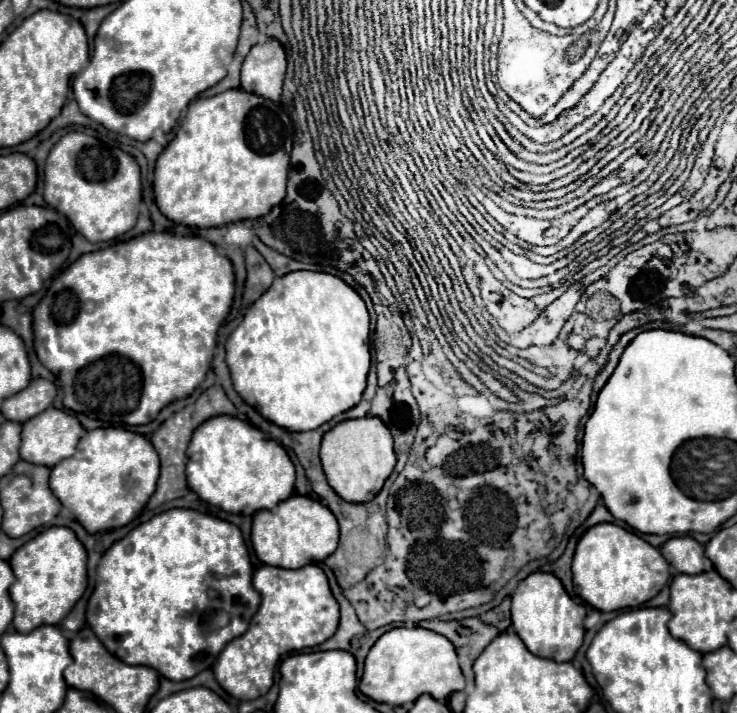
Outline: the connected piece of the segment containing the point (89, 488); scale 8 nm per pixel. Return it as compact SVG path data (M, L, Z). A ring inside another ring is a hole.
M96 428L86 432L74 456L56 464L50 472L54 496L68 508L86 532L106 532L132 522L154 494L160 460L154 446L140 434L124 428ZM122 486L126 496L122 498Z

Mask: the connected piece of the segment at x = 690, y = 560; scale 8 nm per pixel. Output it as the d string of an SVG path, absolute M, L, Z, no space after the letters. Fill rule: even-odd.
M690 536L670 538L660 546L662 556L682 574L700 574L704 572L704 546Z

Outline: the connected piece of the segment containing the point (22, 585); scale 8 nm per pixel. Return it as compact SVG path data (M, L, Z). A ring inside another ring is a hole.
M52 526L44 532L40 532L36 538L26 542L22 548L18 548L12 558L10 566L14 570L16 582L10 586L10 598L16 606L14 610L14 628L18 632L32 632L34 628L42 624L60 624L66 614L72 610L72 606L78 602L82 592L86 590L86 550L82 542L76 538L76 534L70 528L64 526Z

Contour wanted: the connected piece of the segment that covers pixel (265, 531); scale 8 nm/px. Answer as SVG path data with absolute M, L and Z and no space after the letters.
M290 496L276 510L260 510L254 514L252 548L260 562L278 568L302 568L306 564L324 562L338 546L338 522L334 514L314 498Z

